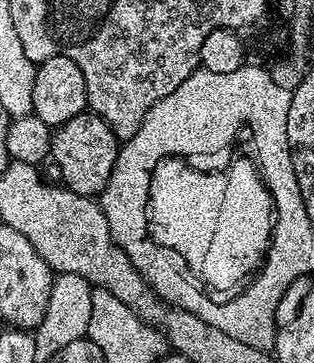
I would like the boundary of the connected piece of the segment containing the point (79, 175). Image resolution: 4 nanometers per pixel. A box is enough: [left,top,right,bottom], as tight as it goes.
[50,112,118,198]

